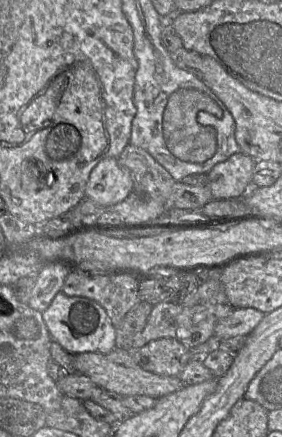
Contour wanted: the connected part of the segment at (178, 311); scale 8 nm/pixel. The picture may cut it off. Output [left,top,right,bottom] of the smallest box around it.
[131,279,233,350]

